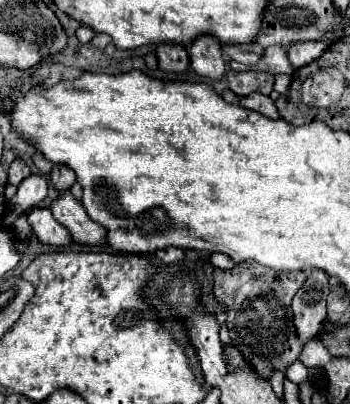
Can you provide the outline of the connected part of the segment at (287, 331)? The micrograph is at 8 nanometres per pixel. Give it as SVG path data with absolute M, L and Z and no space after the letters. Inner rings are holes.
M243 261L233 269L213 267L213 293L229 307L225 325L229 329L233 347L245 357L245 361L249 361L251 369L261 379L269 381L275 371L285 371L303 349L303 343L295 335L291 313L291 299L303 283L303 271L277 273L257 265L257 261Z

